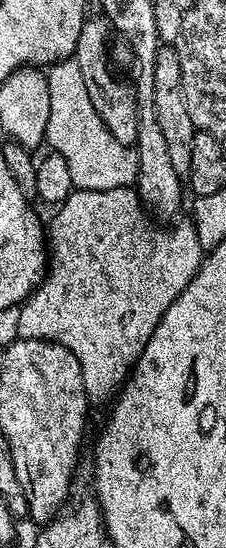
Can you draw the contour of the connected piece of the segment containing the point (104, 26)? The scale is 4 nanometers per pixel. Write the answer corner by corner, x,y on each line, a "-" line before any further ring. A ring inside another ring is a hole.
85,18
81,22
78,41
74,45
74,58
79,72
82,73
82,82
89,94
90,105
94,107
98,117
102,117
102,125
110,129
118,142
132,145
136,142
136,96
133,88
129,84
127,87
122,80
115,79
108,68
108,51
104,48
108,35
110,36
110,24
107,19

